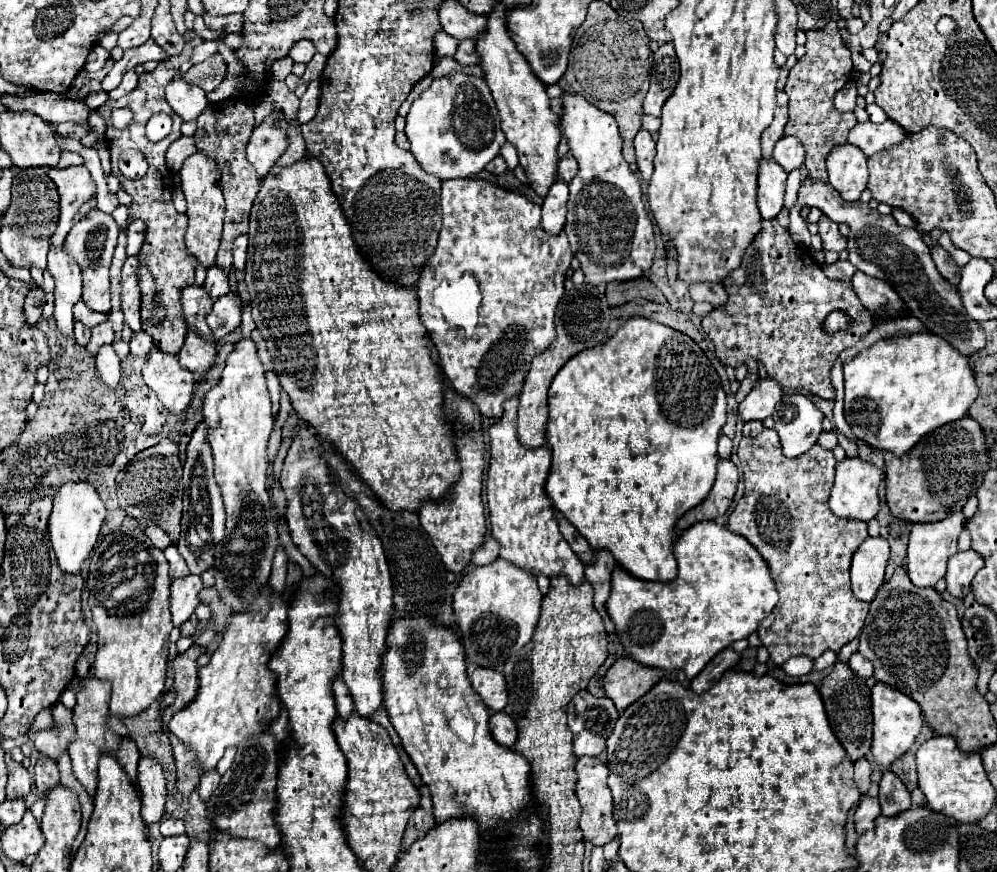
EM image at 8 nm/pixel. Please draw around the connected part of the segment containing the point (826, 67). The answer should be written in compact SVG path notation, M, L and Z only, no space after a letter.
M836 16L822 30L806 32L806 54L790 70L786 82L786 94L790 98L790 120L784 128L784 134L798 136L806 148L806 168L808 176L814 180L828 182L826 158L832 148L846 144L848 132L858 122L854 112L838 112L834 106L836 92L850 80L852 58L848 46L842 42L842 36L836 26Z

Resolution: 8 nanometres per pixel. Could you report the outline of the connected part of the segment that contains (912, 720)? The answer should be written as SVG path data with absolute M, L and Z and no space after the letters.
M878 682L872 688L872 714L874 714L874 740L872 740L872 756L878 766L890 766L902 754L906 754L920 734L922 728L922 712L920 706L908 698L906 694Z

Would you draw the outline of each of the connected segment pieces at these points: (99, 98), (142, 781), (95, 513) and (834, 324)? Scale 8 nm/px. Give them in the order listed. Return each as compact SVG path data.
M94 90L94 92L90 92L90 94L88 94L86 104L88 104L92 110L96 110L96 108L100 108L106 100L108 100L108 94L106 94L104 90Z
M142 756L138 762L138 788L142 790L142 818L146 824L160 822L166 804L166 778L156 758Z
M68 482L54 496L54 510L50 516L50 542L56 552L58 564L64 572L74 574L80 570L88 554L92 552L102 520L106 518L104 502L100 500L96 488L90 482Z
M832 312L832 314L828 314L828 318L826 318L824 330L826 330L828 334L834 334L834 332L838 332L838 330L846 330L848 326L850 326L850 318L846 318L844 312Z

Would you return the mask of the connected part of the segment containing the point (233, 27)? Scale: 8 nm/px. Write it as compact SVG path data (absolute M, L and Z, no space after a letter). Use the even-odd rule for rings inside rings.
M204 14L204 22L212 30L240 32L242 26L244 26L244 14L230 14L230 16L210 16L210 14Z

